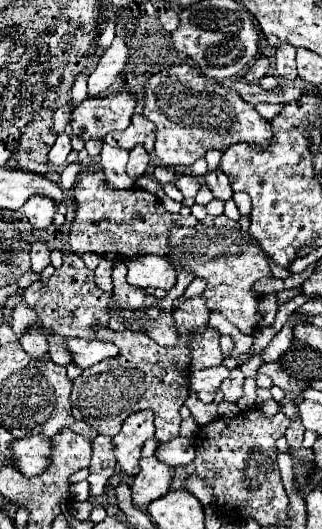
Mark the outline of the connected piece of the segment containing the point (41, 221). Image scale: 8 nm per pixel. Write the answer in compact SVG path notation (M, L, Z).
M30 196L30 200L22 206L22 212L28 216L28 220L32 222L34 228L44 230L52 224L56 204L48 196Z

